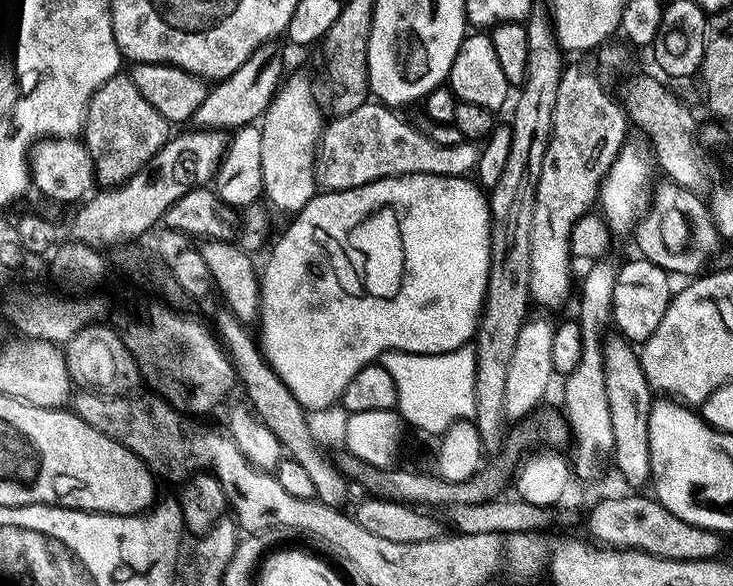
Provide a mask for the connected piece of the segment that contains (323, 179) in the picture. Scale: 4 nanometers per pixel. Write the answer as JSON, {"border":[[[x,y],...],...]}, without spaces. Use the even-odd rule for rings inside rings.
{"border":[[[379,103],[363,104],[354,114],[336,116],[325,127],[320,137],[320,150],[316,158],[316,178],[324,192],[345,192],[373,184],[379,180],[391,180],[393,176],[462,176],[471,177],[477,171],[481,149],[471,142],[458,146],[438,146],[431,135],[419,132],[412,124],[403,120],[403,115]]]}

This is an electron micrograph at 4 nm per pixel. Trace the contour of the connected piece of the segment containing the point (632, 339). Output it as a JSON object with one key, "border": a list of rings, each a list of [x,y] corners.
{"border":[[[635,258],[625,268],[621,267],[616,273],[614,286],[614,306],[612,319],[621,337],[633,346],[643,346],[662,326],[662,318],[666,318],[666,310],[672,304],[674,287],[673,277],[665,268],[659,268],[654,262],[643,258]]]}

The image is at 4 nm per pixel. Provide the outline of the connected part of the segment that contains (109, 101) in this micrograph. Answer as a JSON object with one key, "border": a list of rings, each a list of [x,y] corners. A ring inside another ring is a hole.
{"border":[[[121,74],[113,78],[92,102],[86,143],[94,161],[95,175],[105,189],[118,188],[133,180],[173,139],[173,125],[148,100],[131,75]]]}

